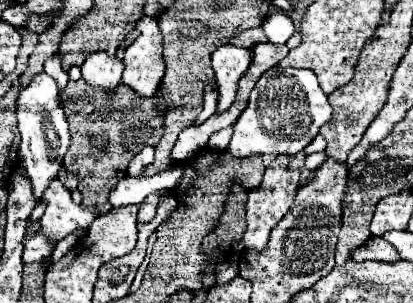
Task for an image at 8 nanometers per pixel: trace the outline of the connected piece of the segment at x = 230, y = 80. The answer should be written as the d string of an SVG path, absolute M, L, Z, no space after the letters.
M232 44L220 46L212 54L212 70L216 76L216 84L220 90L220 102L216 114L222 114L232 106L236 96L236 82L242 78L244 70L248 70L252 54L246 48L236 48Z

